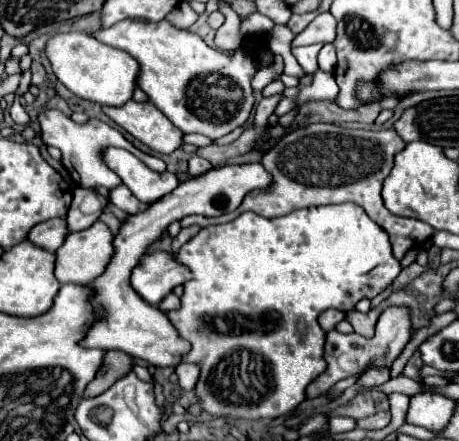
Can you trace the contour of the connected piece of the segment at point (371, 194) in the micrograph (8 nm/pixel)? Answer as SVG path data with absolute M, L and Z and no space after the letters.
M306 125L292 133L286 133L274 147L270 147L260 163L272 175L272 185L254 195L248 193L240 207L234 213L222 217L200 217L190 215L184 217L180 223L182 227L190 225L218 225L236 219L238 215L252 211L262 217L280 217L288 215L302 207L312 205L328 205L328 203L346 203L352 201L360 205L366 215L376 221L388 235L394 249L394 257L402 259L404 253L412 247L420 247L434 235L434 229L418 219L406 219L392 215L382 203L382 181L388 177L394 155L404 149L402 137L394 129L380 129L380 131L364 131L364 129L344 129L340 125Z

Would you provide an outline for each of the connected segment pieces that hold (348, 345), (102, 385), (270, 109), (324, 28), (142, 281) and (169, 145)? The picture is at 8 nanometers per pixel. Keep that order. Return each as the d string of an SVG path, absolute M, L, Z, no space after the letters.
M388 307L380 315L375 327L375 336L371 339L355 332L344 334L332 329L326 335L326 345L324 345L326 369L308 385L308 397L320 397L340 379L362 375L362 371L370 367L392 367L392 361L402 353L408 341L410 341L410 315L408 315L408 309L404 307Z
M108 351L98 375L86 387L84 397L96 397L96 395L104 393L120 377L124 377L124 373L130 373L130 371L132 371L132 357L128 357L126 353L120 353L120 351Z
M284 93L280 95L274 95L274 97L268 97L268 99L262 99L256 107L256 115L254 115L254 121L252 125L268 125L268 117L276 111L276 105L280 103L280 99L284 97Z
M320 13L296 39L292 41L294 47L298 45L312 45L312 43L332 43L336 37L336 19L332 13Z
M154 251L140 257L138 265L132 269L132 287L150 305L158 305L176 285L182 285L188 279L188 267L166 251Z
M128 101L122 107L102 107L104 113L134 135L138 141L158 153L172 153L182 145L184 133L176 129L170 119L152 103Z

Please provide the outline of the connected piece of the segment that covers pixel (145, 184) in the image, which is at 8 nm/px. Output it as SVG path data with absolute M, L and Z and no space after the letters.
M116 147L106 149L104 161L142 203L154 203L172 189L176 189L178 185L174 173L170 171L156 173L150 167L146 167L138 157L134 157L124 149Z

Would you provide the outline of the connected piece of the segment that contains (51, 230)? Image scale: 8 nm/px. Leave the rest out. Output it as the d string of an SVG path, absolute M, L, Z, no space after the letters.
M54 217L50 221L38 223L30 233L28 239L46 251L56 251L64 239L68 237L68 223L66 217Z

